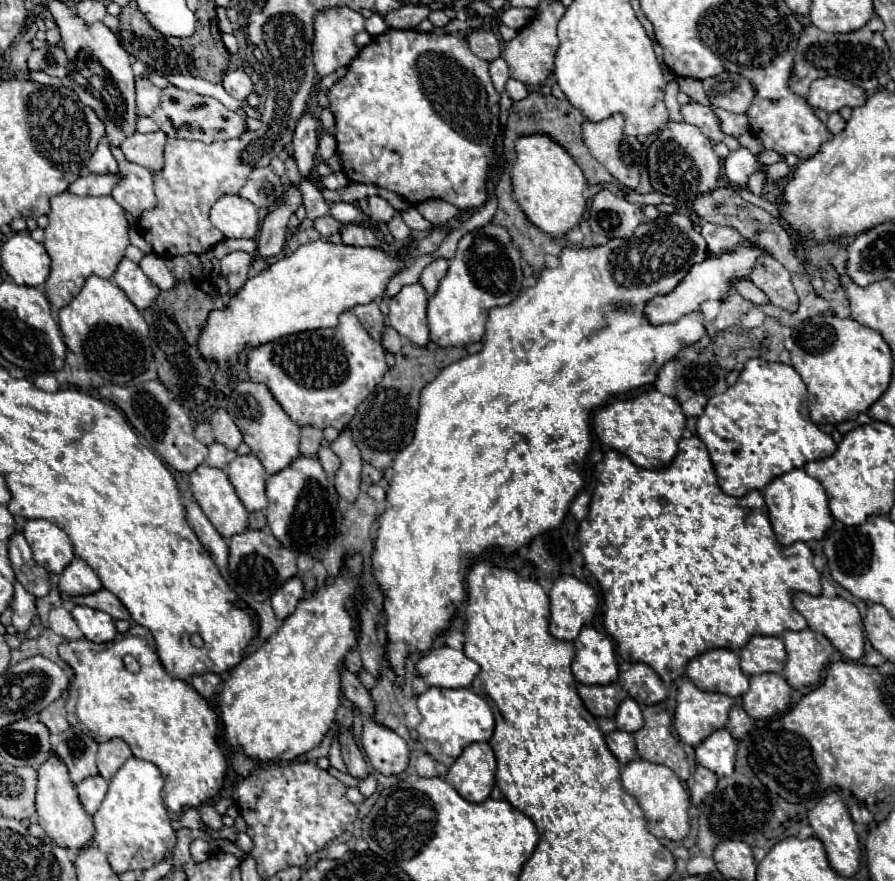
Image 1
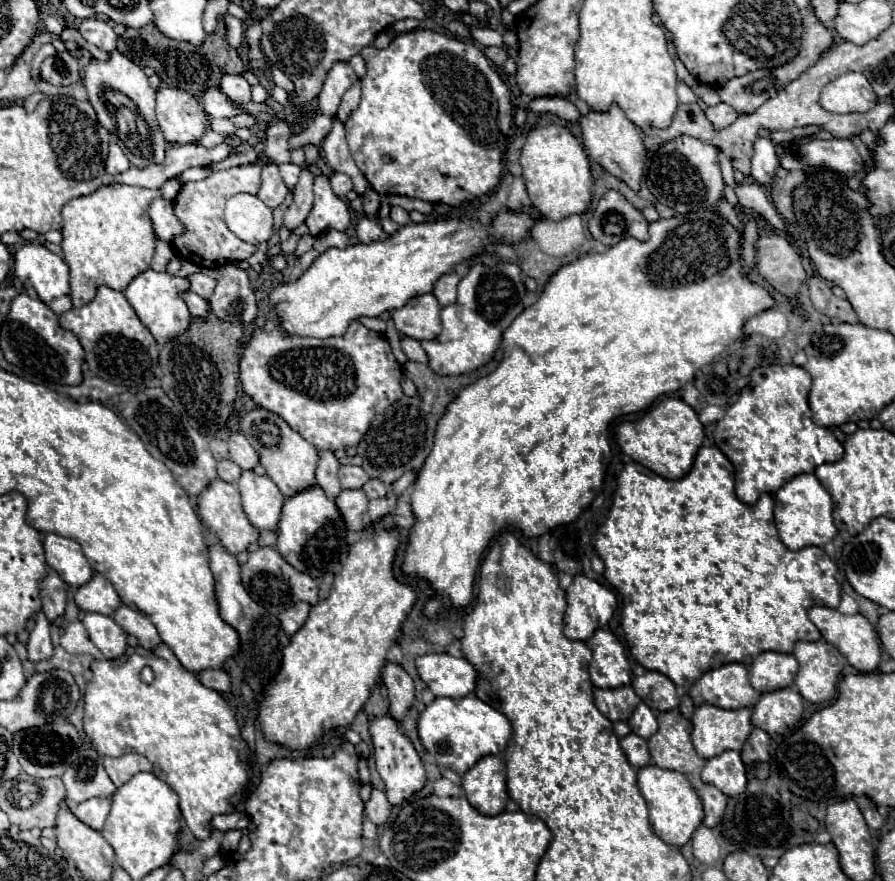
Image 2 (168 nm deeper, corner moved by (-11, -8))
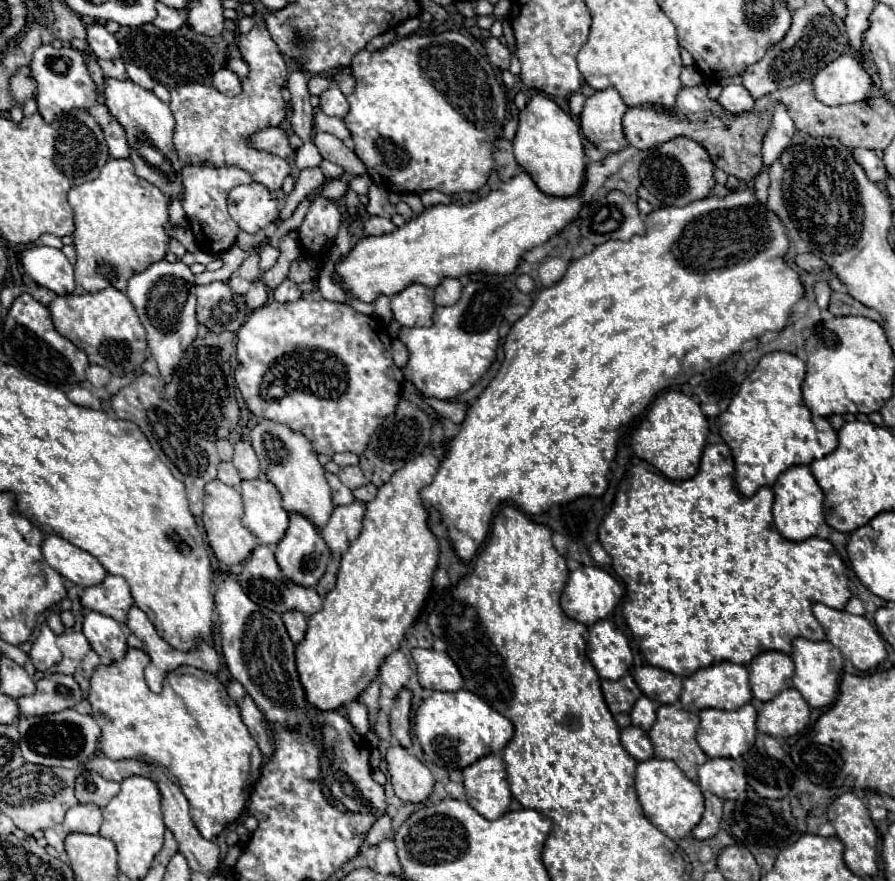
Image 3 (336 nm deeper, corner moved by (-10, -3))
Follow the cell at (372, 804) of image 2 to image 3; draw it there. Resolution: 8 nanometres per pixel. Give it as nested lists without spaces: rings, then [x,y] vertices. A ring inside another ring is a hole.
[[[381,815],[381,817],[373,823],[371,831],[367,833],[367,845],[377,845],[379,841],[389,839],[389,837],[393,837],[391,817],[389,817],[389,815]]]

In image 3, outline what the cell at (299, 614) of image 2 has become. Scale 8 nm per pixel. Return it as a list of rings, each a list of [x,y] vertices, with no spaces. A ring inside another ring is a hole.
[[[297,609],[285,611],[281,617],[285,621],[285,627],[287,627],[287,633],[289,633],[291,641],[293,643],[299,643],[303,639],[305,629],[307,629],[307,617],[301,611],[297,611]]]

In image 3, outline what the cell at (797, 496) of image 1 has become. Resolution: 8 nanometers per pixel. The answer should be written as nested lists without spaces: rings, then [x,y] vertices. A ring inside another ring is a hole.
[[[795,465],[787,469],[787,473],[779,475],[779,481],[773,485],[775,503],[773,503],[773,517],[777,531],[789,541],[805,541],[817,535],[817,527],[825,523],[825,495],[815,481],[811,469],[807,465]]]

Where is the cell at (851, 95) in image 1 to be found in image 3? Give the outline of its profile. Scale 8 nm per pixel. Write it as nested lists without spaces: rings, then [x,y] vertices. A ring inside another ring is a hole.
[[[841,55],[815,75],[813,87],[821,103],[847,105],[869,99],[873,81],[853,57]]]

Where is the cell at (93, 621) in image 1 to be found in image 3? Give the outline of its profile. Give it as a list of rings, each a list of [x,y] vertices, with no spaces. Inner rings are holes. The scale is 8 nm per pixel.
[[[89,611],[83,619],[83,633],[93,651],[109,661],[121,661],[127,651],[127,631],[123,625],[103,613]]]

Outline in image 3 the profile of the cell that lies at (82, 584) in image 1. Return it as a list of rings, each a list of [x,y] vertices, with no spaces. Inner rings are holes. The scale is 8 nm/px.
[[[107,575],[103,583],[87,587],[81,593],[81,605],[97,613],[107,613],[109,617],[115,617],[115,621],[125,623],[127,609],[133,605],[133,597],[123,577]]]

